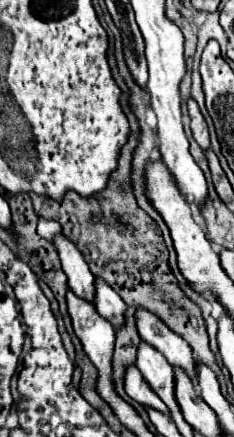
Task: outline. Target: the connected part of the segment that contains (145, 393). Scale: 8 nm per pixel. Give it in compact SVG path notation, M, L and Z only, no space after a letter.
M135 367L127 369L127 373L125 373L125 391L137 403L141 403L145 407L151 407L151 409L157 409L159 413L171 417L171 411L167 409L167 405L163 401L159 401L157 393L151 391L147 381L143 381L143 375L139 373L139 369L135 369Z

